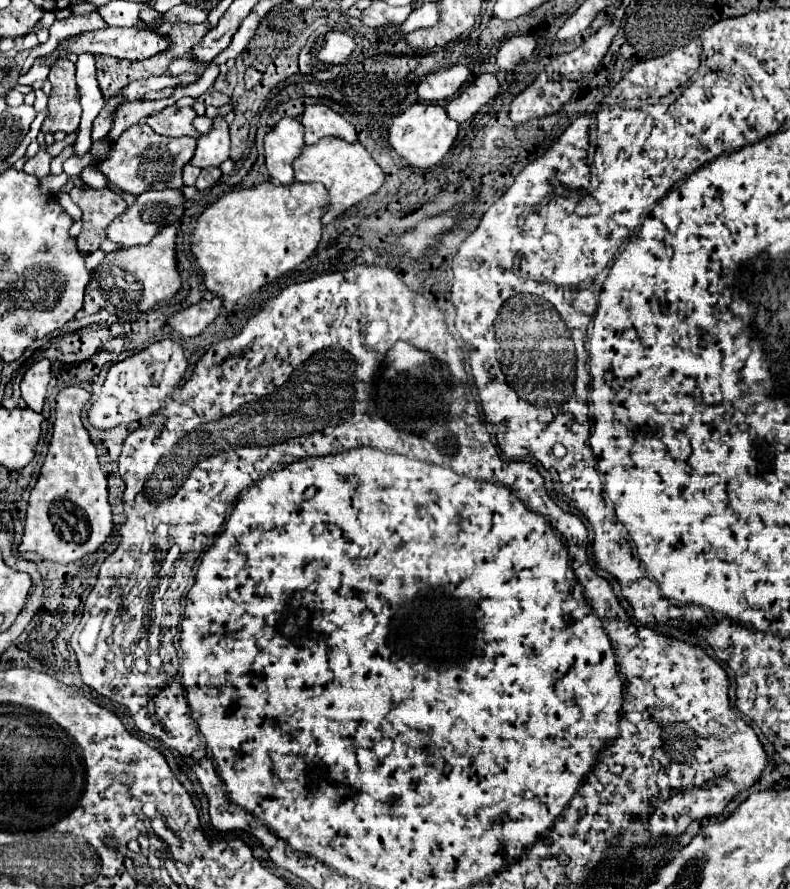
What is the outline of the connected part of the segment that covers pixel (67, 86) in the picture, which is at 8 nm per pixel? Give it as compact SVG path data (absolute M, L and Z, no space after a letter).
M59 57L49 73L49 81L53 85L53 91L49 95L49 111L41 125L41 133L37 137L39 147L43 145L43 137L47 133L73 133L79 129L81 119L81 95L79 87L75 83L75 63L71 63L65 57Z

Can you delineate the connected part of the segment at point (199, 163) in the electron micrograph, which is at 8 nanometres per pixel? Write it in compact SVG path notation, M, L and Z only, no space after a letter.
M217 117L213 131L197 139L197 149L191 163L195 167L205 169L221 167L221 163L227 159L229 159L229 127L223 117Z

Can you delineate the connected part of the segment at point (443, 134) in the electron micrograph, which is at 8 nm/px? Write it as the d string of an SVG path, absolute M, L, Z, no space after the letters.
M415 103L405 113L395 117L389 125L389 143L391 147L405 157L413 167L419 169L431 169L435 167L453 147L455 139L459 133L459 125L449 119L447 111L441 105L425 105L425 103Z

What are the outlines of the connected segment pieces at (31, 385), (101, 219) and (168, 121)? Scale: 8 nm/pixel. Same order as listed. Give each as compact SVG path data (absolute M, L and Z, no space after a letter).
M43 359L43 361L35 363L25 373L25 377L21 381L21 397L25 399L29 409L41 413L49 379L51 379L51 361L49 359Z
M73 187L69 193L73 203L83 211L83 231L77 237L77 249L83 255L93 253L101 247L103 239L107 239L105 229L109 223L127 211L127 203L121 195L111 189L79 189Z
M165 107L157 115L151 115L147 119L147 125L159 133L159 135L169 135L169 137L199 137L199 131L193 127L193 119L197 117L193 107Z

